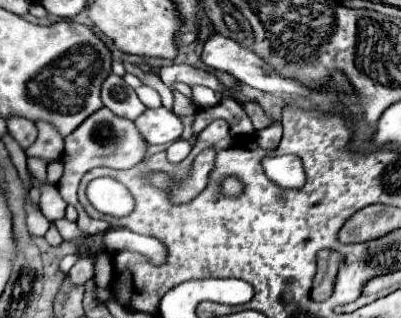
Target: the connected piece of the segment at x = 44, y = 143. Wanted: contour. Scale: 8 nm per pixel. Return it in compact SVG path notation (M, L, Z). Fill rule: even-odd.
M44 121L38 125L38 139L34 145L30 145L24 153L26 157L38 157L44 161L56 161L62 157L62 149L64 149L64 139L50 127L44 125Z

